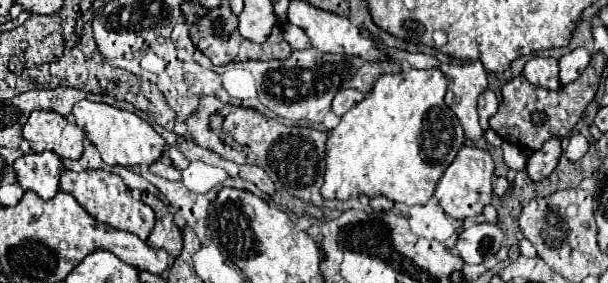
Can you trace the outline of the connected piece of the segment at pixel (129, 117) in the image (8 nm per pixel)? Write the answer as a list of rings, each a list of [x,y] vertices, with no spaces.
[[[82,99],[74,105],[72,111],[76,125],[84,131],[86,139],[100,151],[102,161],[106,165],[152,165],[160,159],[166,141],[152,129],[152,125],[144,119],[140,119],[136,113],[122,111],[116,107],[110,107],[106,103],[92,103],[88,99]]]

